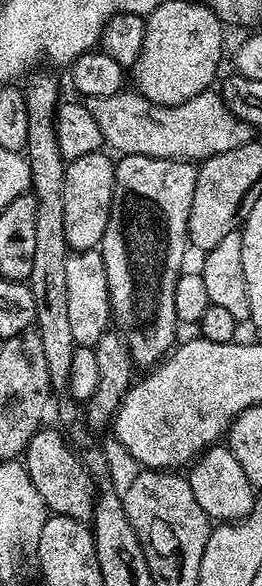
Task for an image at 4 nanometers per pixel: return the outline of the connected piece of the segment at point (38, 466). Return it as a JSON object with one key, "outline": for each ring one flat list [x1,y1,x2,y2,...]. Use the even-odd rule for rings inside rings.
{"outline":[[40,427,39,431,33,434,31,441,27,444,27,449,23,451,21,463,27,469,33,486,41,494,48,513,68,516,84,522,90,521,95,513,96,481,83,467,82,459,77,458,67,449,62,434,58,432,60,429,47,427]]}

